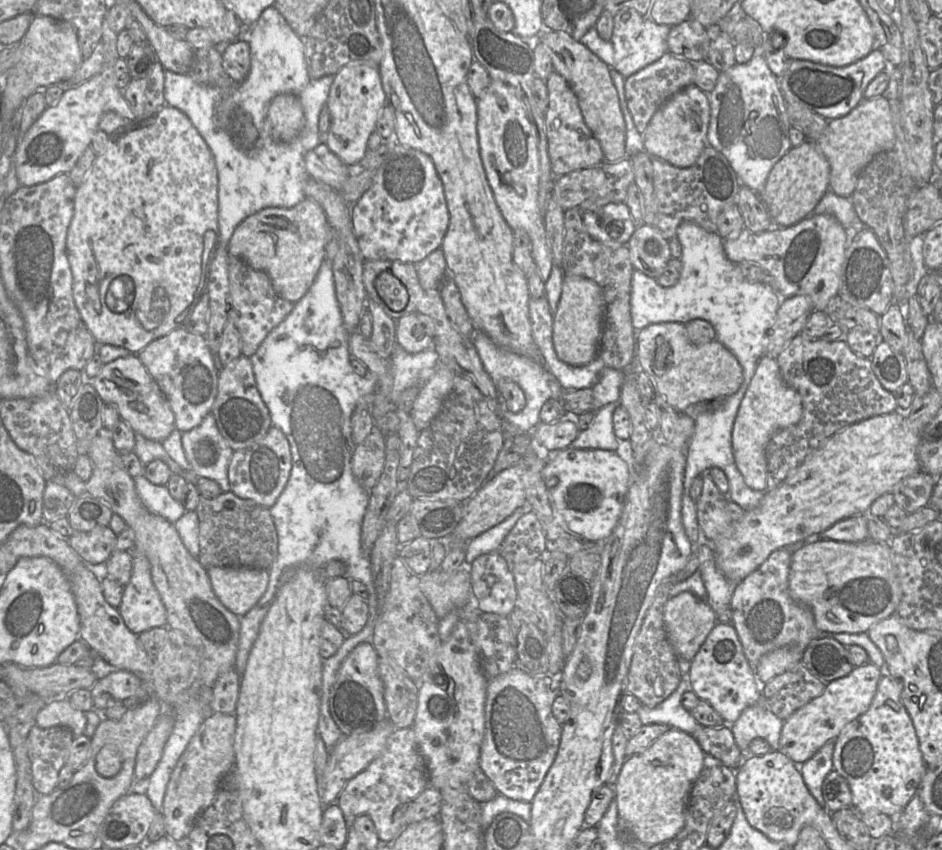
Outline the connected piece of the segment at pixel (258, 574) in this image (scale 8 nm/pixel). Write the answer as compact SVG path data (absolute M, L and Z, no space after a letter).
M211 567L207 573L217 598L238 617L257 604L269 580L268 570L251 567Z

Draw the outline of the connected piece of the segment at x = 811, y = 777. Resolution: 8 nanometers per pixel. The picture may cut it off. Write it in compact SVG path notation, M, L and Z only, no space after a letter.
M835 740L824 744L808 761L798 765L803 781L818 804L826 809L822 795L822 784L826 776L833 770L833 752Z

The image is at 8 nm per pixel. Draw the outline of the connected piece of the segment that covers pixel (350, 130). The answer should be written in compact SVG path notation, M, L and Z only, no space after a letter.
M367 62L349 63L335 75L326 104L332 123L324 142L347 166L358 165L369 151L369 137L376 130L380 113L386 104L387 99L377 66Z

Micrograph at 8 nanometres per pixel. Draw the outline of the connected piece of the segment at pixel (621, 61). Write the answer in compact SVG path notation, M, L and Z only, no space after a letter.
M645 19L631 46L623 50L615 50L610 41L600 38L595 27L591 27L580 42L606 65L627 78L668 52L667 38L670 29L667 25Z

